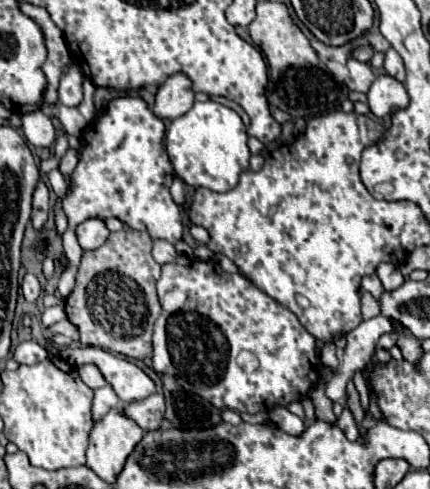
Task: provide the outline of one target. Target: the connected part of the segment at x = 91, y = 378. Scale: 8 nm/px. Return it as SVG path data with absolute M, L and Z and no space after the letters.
M86 363L82 367L78 367L78 373L80 373L80 379L92 387L92 389L98 389L98 387L104 387L106 385L106 379L104 375L100 373L100 369L94 365L94 363Z

